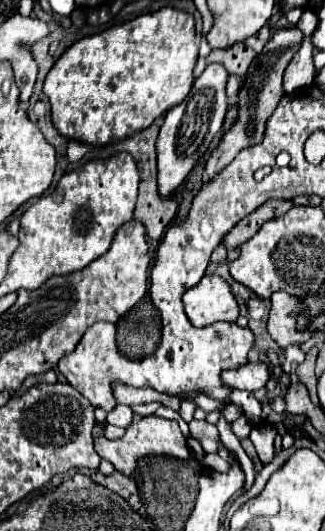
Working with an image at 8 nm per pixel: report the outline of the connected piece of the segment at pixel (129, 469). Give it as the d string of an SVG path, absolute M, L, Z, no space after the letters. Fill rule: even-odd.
M145 416L139 422L131 424L125 430L125 436L119 440L107 440L105 436L95 440L95 450L101 458L109 460L119 472L123 474L133 474L137 460L141 458L141 454L171 454L175 458L189 458L189 450L187 450L187 438L181 434L179 424L175 420L167 420L167 418L159 418L159 416Z

